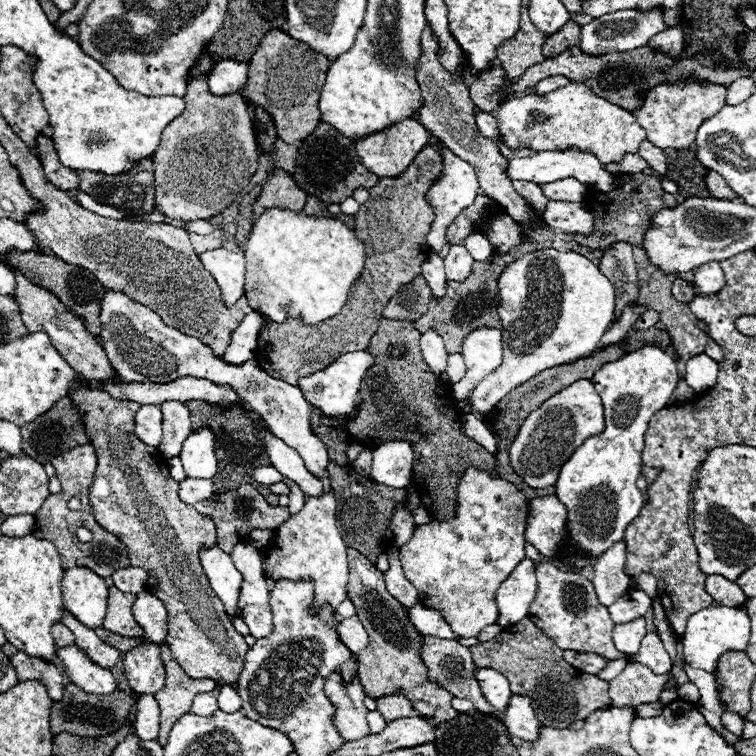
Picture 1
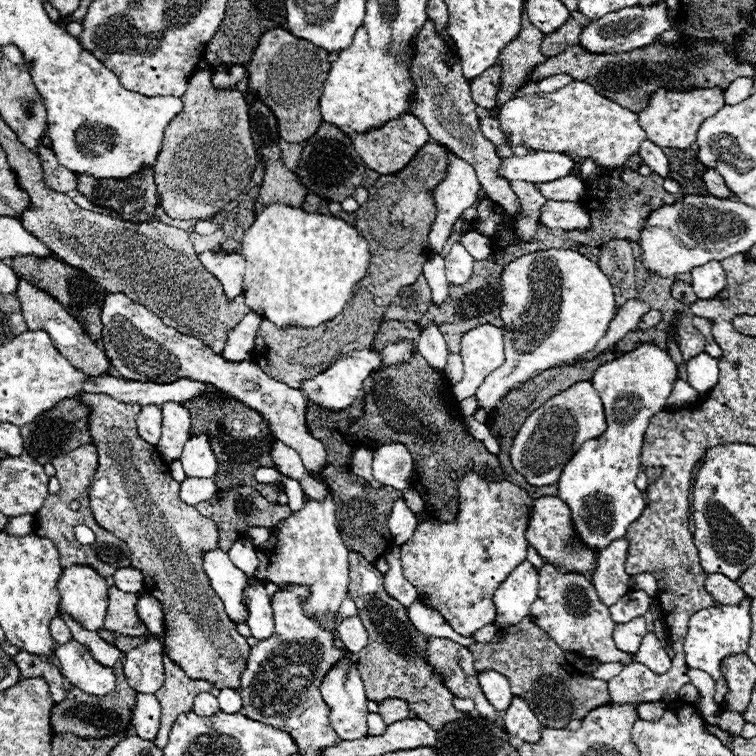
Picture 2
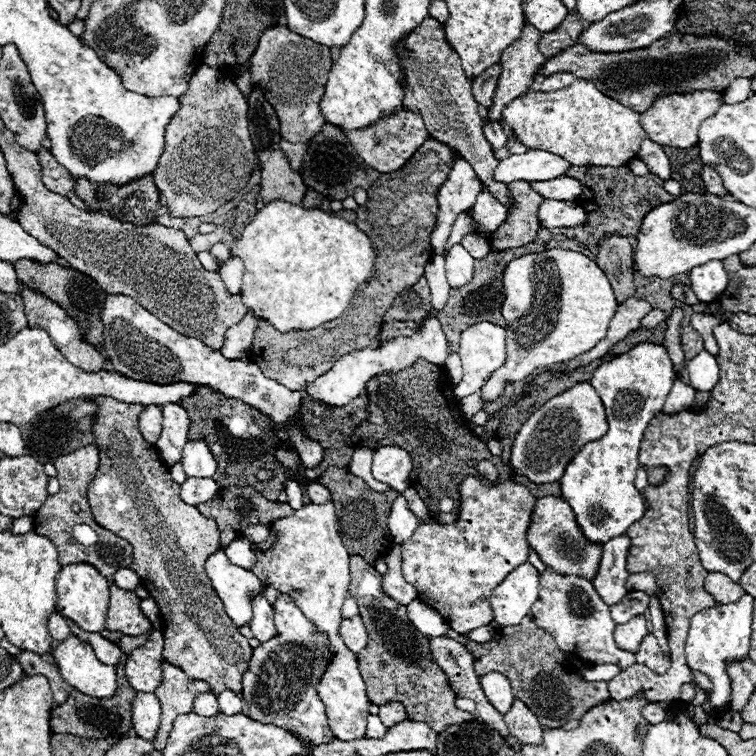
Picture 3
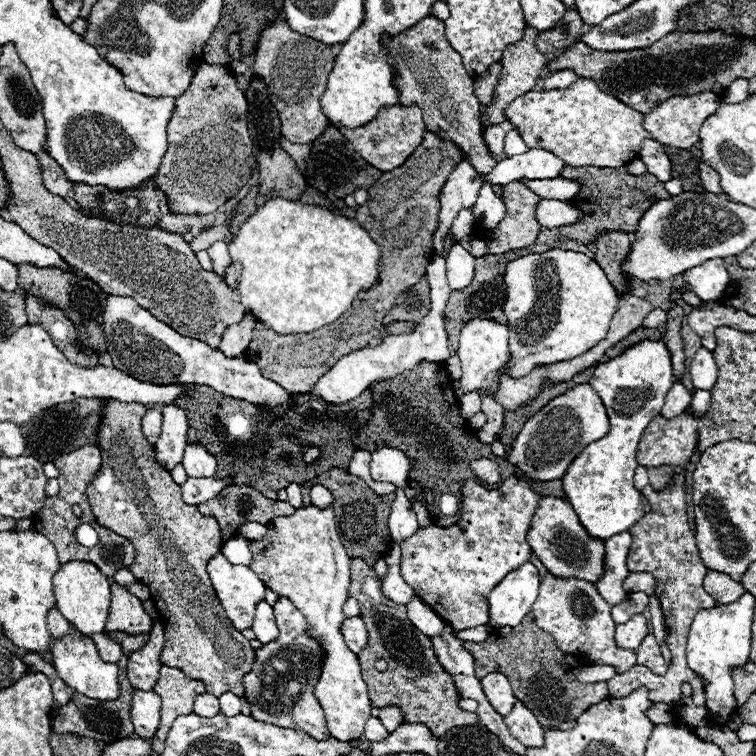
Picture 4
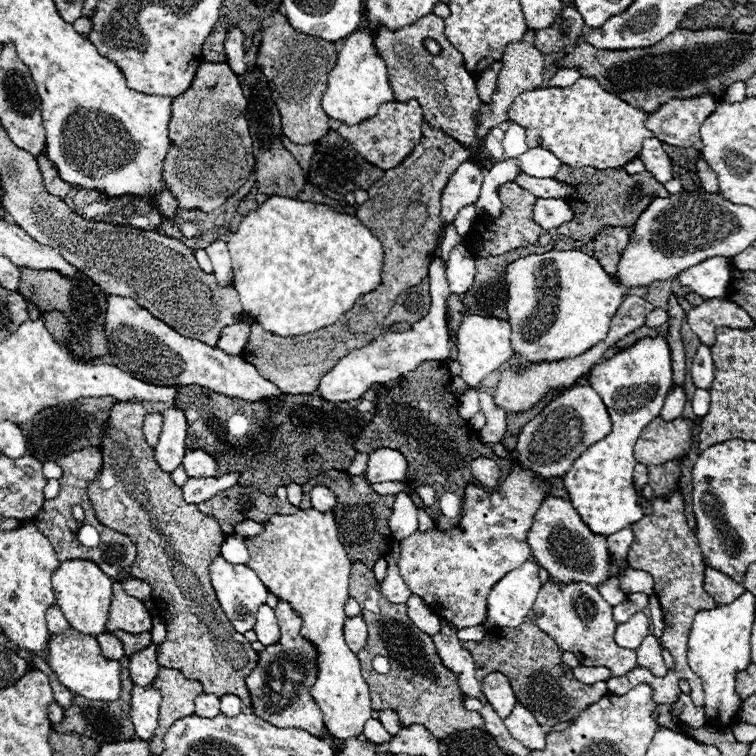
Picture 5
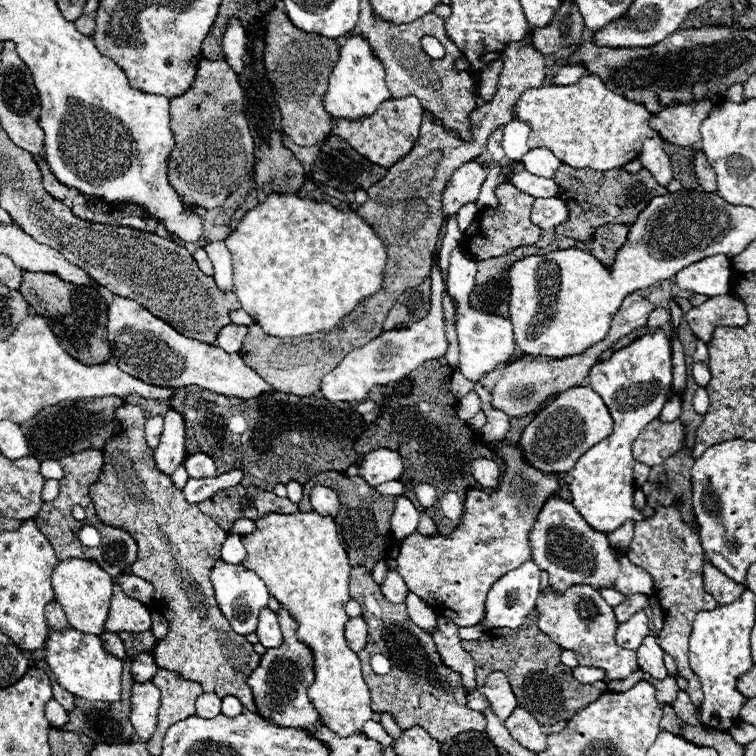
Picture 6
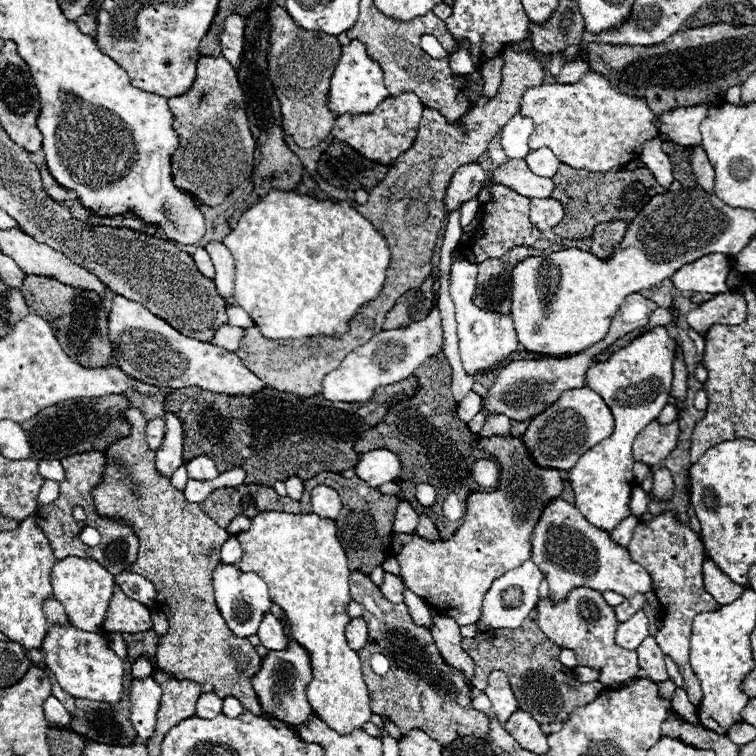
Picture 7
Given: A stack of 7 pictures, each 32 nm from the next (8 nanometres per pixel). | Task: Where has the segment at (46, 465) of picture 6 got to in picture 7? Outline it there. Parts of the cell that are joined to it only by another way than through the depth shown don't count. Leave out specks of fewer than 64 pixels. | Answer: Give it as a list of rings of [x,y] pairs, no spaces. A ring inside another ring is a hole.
[[[38,460],[38,470],[44,476],[44,480],[62,482],[64,478],[64,468],[58,460]]]

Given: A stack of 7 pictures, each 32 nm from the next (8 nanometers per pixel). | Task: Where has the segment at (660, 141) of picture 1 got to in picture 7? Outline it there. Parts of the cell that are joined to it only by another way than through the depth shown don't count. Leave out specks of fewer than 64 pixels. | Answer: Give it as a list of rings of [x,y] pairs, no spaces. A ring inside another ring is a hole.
[[[708,106],[694,108],[678,108],[674,112],[666,112],[658,116],[658,126],[662,126],[660,134],[668,134],[680,146],[700,144],[700,124],[708,114]]]

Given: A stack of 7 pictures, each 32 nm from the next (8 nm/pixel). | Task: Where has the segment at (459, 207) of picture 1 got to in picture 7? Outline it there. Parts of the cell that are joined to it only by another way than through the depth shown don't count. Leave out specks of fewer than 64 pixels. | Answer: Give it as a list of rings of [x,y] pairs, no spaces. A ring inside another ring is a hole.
[[[466,164],[462,166],[452,182],[450,182],[450,188],[446,192],[446,208],[452,212],[456,210],[460,204],[464,204],[466,200],[474,198],[480,190],[480,182],[486,178],[486,172],[480,164]]]

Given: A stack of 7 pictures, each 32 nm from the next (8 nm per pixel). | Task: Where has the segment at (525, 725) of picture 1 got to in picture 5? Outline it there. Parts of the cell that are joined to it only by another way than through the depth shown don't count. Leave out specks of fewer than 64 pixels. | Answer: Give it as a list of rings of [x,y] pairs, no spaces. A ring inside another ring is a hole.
[[[522,704],[514,706],[512,714],[504,720],[504,726],[510,730],[512,738],[516,738],[528,750],[544,750],[546,748],[546,734],[542,732],[536,718]]]

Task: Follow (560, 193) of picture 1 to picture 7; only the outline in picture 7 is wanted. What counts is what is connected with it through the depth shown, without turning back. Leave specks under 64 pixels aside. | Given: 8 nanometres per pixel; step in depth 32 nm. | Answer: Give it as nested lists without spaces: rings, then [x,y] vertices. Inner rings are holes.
[[[514,158],[514,160],[508,160],[504,162],[502,166],[498,166],[492,174],[488,174],[482,182],[482,188],[486,184],[502,184],[502,186],[508,186],[512,188],[514,192],[518,192],[520,196],[526,196],[526,198],[548,198],[554,190],[554,184],[550,178],[542,178],[542,176],[536,176],[524,158]]]

